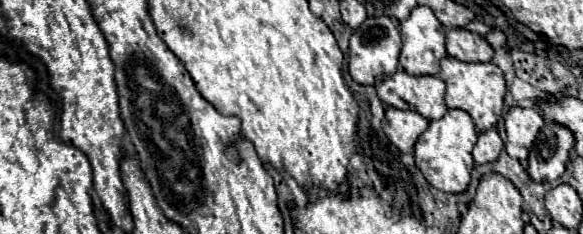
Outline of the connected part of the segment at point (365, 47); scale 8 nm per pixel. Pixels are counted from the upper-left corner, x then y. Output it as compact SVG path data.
M367 17L363 25L351 35L349 41L349 73L359 85L379 85L383 79L391 77L399 67L401 37L397 25L385 17Z

